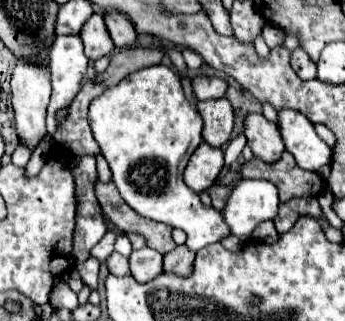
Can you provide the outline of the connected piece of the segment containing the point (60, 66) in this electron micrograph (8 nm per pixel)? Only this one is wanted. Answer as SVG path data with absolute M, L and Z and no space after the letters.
M57 36L49 50L53 94L47 108L47 135L53 137L57 129L57 112L67 108L81 88L81 80L87 72L89 58L83 52L79 36Z

